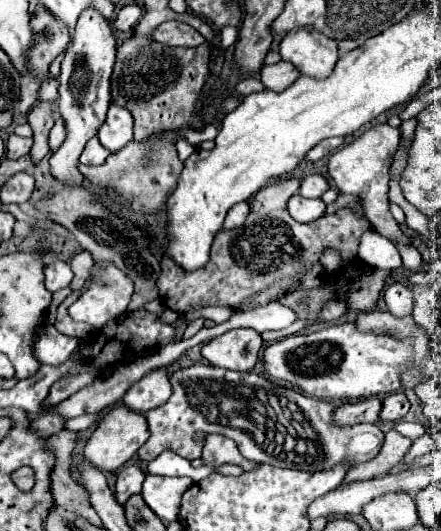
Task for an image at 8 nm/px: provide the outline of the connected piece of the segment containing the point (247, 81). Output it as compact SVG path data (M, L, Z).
M255 75L255 77L245 77L245 79L241 79L239 83L237 83L237 87L235 87L235 91L239 93L239 95L249 95L249 93L253 93L253 91L263 91L265 87L261 85L261 81L259 81L259 77Z

